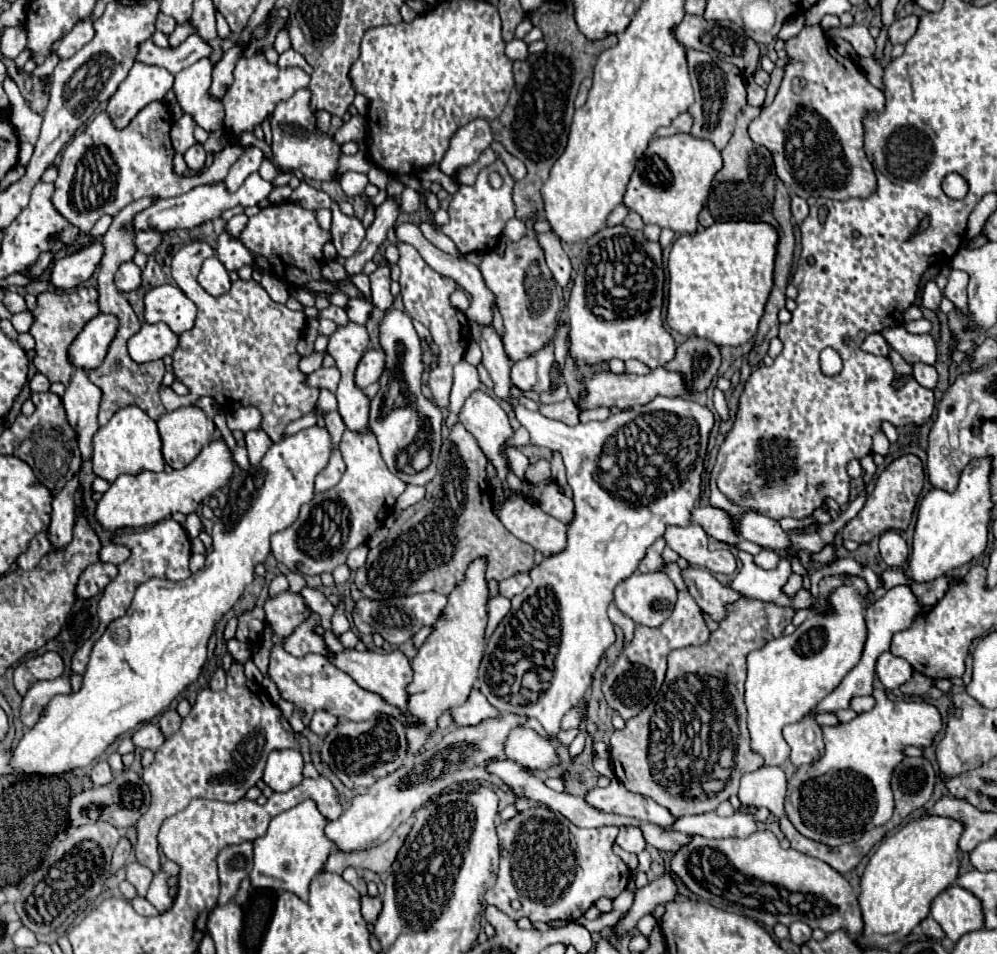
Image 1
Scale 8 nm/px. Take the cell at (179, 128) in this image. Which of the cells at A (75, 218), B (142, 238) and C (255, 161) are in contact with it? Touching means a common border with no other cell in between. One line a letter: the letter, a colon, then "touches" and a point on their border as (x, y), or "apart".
A: touches (170, 137)
B: apart
C: apart

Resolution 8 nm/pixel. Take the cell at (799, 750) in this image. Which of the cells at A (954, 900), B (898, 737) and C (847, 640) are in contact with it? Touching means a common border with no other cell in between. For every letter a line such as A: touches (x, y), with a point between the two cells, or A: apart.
A: apart
B: touches (822, 754)
C: touches (784, 736)

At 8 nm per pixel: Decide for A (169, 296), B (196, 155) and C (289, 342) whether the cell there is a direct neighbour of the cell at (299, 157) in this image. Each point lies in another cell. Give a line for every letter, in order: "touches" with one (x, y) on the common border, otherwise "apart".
A: apart
B: apart
C: apart

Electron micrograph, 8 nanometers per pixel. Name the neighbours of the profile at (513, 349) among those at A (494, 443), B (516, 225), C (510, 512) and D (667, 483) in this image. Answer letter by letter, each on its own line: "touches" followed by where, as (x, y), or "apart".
A: apart
B: touches (518, 240)
C: apart
D: touches (505, 351)

